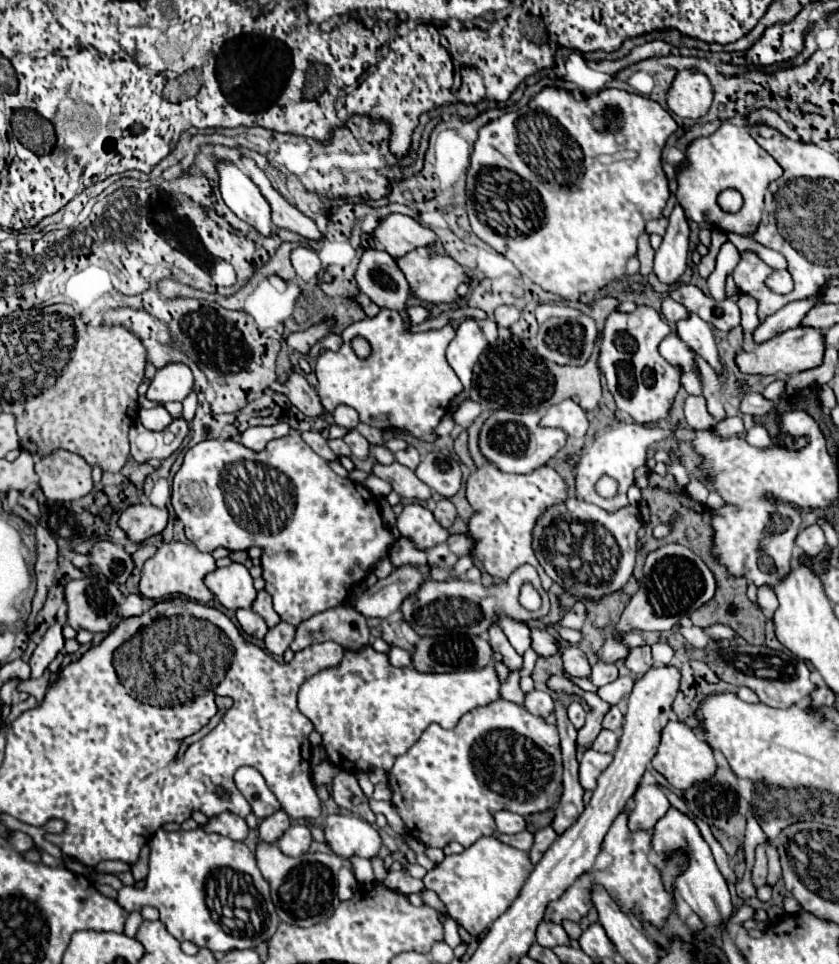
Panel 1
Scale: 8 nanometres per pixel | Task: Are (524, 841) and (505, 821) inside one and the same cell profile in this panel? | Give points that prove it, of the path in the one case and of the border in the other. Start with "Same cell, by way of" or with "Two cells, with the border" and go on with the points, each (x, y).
Two cells, with the border (497, 833), (511, 835), (519, 834), (520, 832), (523, 832), (525, 829), (528, 828)

